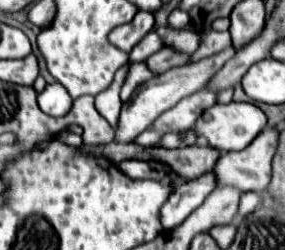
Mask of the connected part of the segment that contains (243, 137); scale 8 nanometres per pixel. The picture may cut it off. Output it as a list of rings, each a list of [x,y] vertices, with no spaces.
[[[230,102],[230,104],[214,104],[212,108],[204,110],[204,114],[196,120],[194,132],[198,138],[204,138],[204,142],[212,148],[218,148],[220,152],[230,150],[244,150],[266,126],[266,114],[248,102]]]

